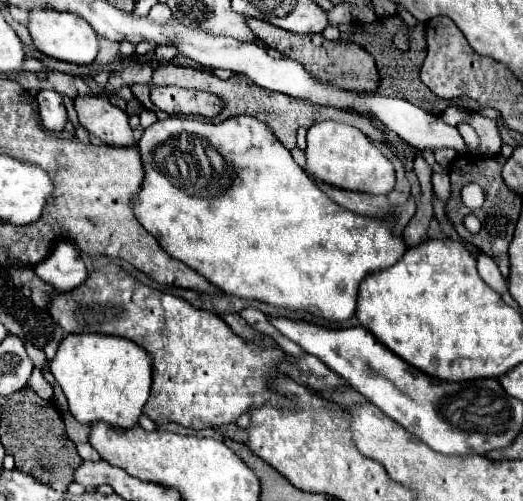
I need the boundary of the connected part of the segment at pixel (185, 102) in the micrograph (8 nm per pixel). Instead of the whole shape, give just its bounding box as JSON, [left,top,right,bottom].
[151,86,225,119]

